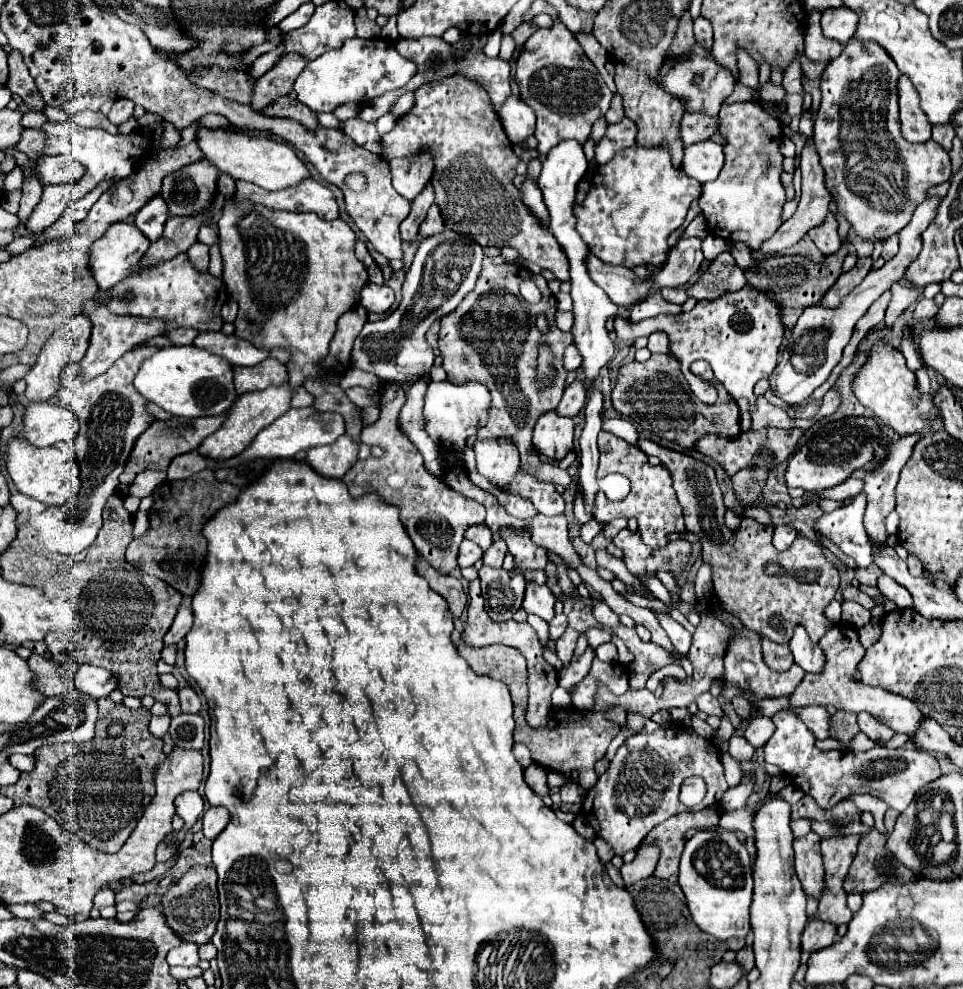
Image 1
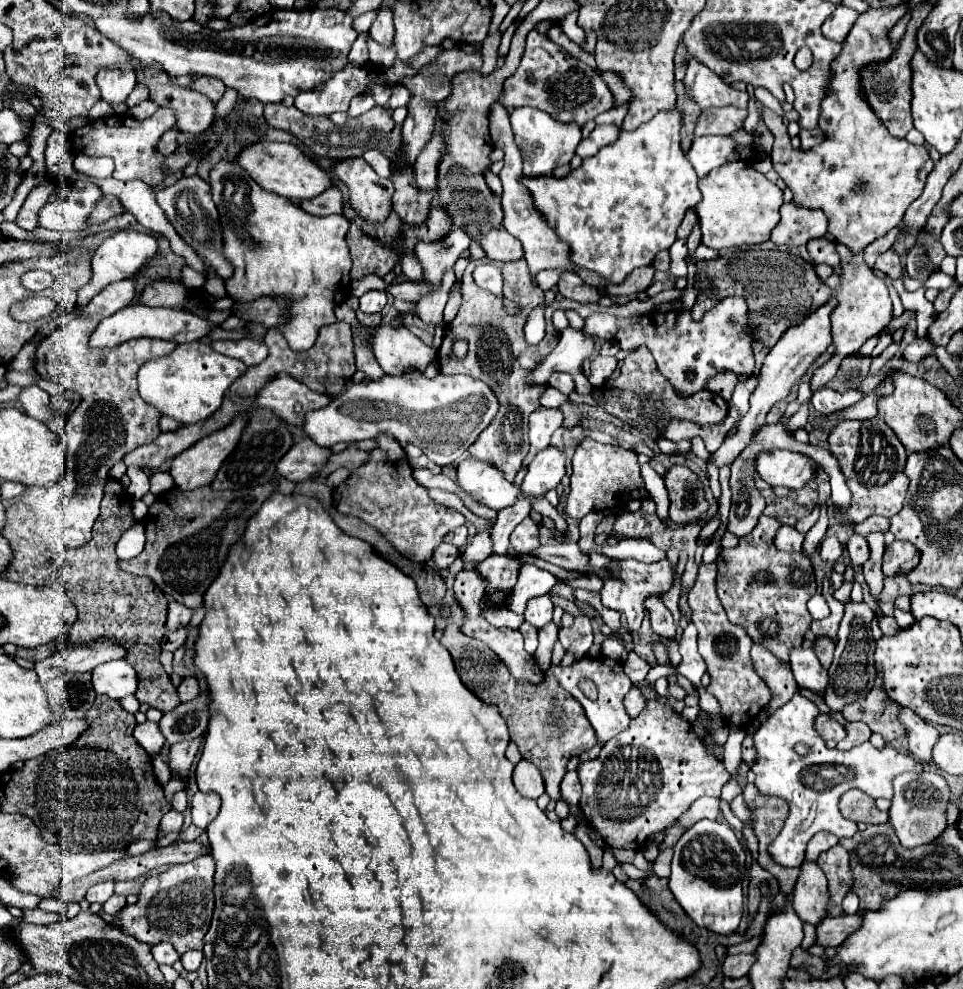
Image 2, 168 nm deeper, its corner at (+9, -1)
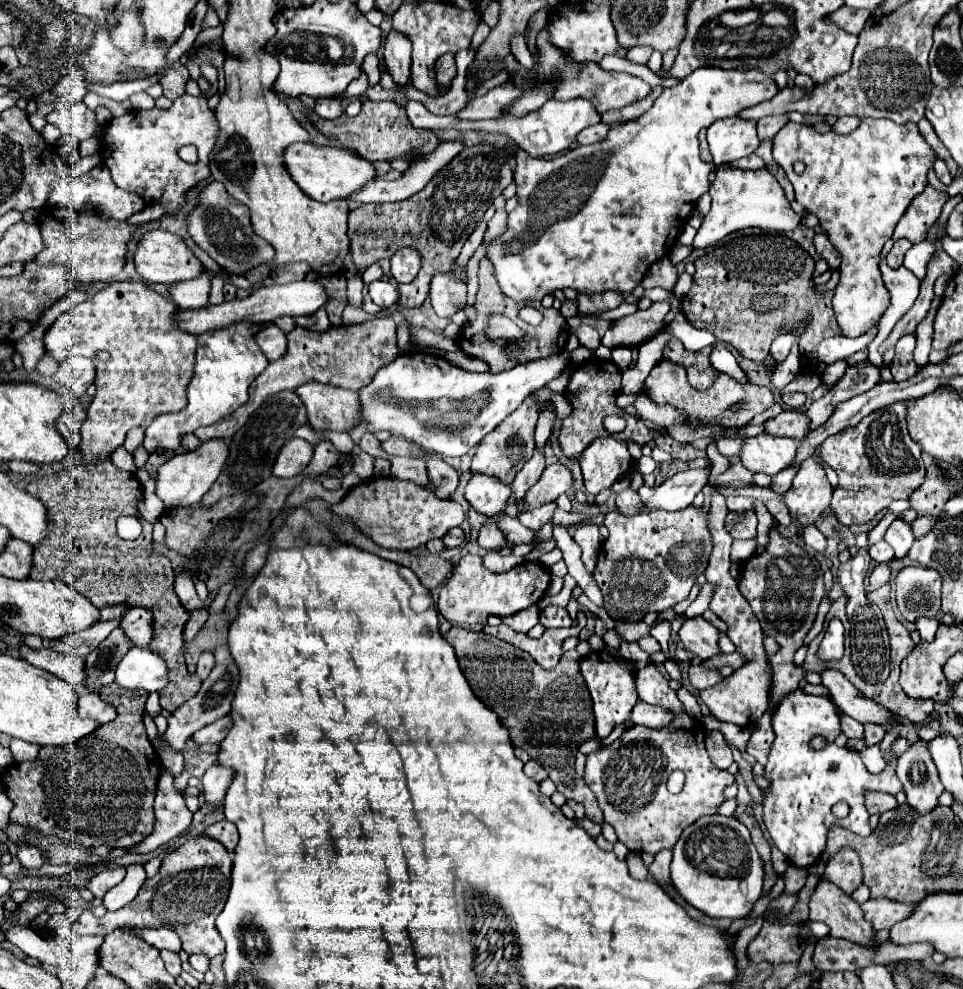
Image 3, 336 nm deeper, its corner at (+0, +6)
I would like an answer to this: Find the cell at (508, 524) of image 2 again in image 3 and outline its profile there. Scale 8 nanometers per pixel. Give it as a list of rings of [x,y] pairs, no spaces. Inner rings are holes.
[[[551,464],[543,470],[543,476],[539,482],[527,492],[527,506],[529,508],[539,508],[547,502],[557,500],[561,494],[565,494],[573,486],[571,472],[565,464]]]

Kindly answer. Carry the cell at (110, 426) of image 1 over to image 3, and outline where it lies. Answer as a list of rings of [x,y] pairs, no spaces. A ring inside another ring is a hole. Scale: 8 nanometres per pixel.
[[[125,278],[113,280],[85,302],[73,306],[69,312],[61,314],[53,326],[45,332],[45,348],[57,362],[63,362],[65,356],[91,356],[97,364],[97,394],[87,410],[87,420],[81,426],[81,452],[83,464],[99,462],[111,456],[115,448],[119,448],[125,440],[129,428],[141,426],[147,428],[155,416],[165,412],[177,412],[187,404],[187,384],[195,372],[195,350],[197,338],[189,332],[177,328],[171,322],[171,314],[177,310],[175,302],[163,298],[157,290],[153,290],[143,278]],[[97,352],[111,352],[109,360],[99,360]]]

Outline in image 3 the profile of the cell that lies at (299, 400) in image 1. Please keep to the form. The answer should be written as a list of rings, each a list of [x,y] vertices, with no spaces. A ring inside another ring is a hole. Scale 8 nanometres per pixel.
[[[317,382],[303,384],[295,392],[307,408],[309,424],[317,430],[349,432],[349,428],[355,428],[355,422],[361,422],[357,392]]]

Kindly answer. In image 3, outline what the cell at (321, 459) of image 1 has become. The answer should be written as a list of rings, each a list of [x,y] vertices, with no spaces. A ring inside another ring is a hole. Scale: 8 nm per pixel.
[[[291,438],[289,444],[283,444],[275,464],[273,476],[277,478],[293,478],[305,470],[313,456],[313,446],[301,438]]]

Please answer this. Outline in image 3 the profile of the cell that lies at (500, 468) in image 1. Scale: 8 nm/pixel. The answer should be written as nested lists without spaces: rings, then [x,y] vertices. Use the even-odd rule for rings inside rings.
[[[473,474],[465,488],[465,500],[469,502],[469,506],[487,518],[499,514],[505,508],[509,496],[511,486],[483,474]]]

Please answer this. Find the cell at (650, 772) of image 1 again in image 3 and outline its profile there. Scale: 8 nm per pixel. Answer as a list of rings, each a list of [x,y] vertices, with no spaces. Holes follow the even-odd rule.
[[[645,666],[641,670],[637,670],[637,692],[639,698],[647,704],[655,704],[661,708],[667,708],[675,714],[675,720],[661,728],[661,730],[653,730],[647,726],[633,726],[629,730],[623,732],[621,738],[617,738],[615,742],[599,748],[597,752],[591,752],[587,756],[587,764],[585,764],[585,782],[587,786],[593,790],[595,798],[599,800],[599,806],[605,814],[605,822],[611,824],[619,836],[619,842],[623,842],[631,852],[649,852],[649,854],[657,854],[661,850],[673,850],[675,842],[679,840],[681,832],[693,824],[697,818],[701,816],[711,816],[717,812],[717,808],[723,804],[723,790],[735,782],[735,776],[729,774],[727,770],[719,770],[707,750],[705,750],[705,730],[703,724],[699,720],[693,720],[681,700],[677,698],[677,692],[669,688],[667,678],[657,670],[657,666]],[[673,770],[681,770],[685,772],[685,786],[679,794],[671,794],[667,790],[667,778]]]

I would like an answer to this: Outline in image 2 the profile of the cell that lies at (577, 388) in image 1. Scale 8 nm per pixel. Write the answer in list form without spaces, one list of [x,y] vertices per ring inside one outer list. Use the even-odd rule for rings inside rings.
[[[540,407],[530,415],[530,453],[522,463],[524,467],[528,467],[532,457],[550,443],[552,433],[562,425],[562,421],[564,421],[564,413],[560,409]]]

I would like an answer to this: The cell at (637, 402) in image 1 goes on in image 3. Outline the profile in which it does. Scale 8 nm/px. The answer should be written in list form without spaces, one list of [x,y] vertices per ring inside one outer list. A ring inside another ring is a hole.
[[[661,360],[655,364],[651,374],[645,380],[645,390],[643,390],[653,402],[657,404],[669,404],[677,410],[681,410],[685,416],[689,416],[689,424],[721,424],[725,420],[731,420],[737,426],[747,424],[753,416],[765,412],[767,408],[773,406],[773,392],[763,386],[753,386],[753,384],[741,384],[735,378],[721,374],[711,388],[699,392],[687,384],[687,372],[683,366],[673,364],[671,360]],[[733,406],[739,406],[739,410],[733,410]]]

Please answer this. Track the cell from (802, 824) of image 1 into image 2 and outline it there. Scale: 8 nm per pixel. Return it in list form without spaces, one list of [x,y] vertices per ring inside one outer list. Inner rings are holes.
[[[794,695],[786,705],[774,711],[754,735],[754,747],[758,751],[756,761],[752,763],[752,771],[756,773],[754,785],[760,793],[778,795],[790,803],[790,815],[784,823],[784,829],[772,841],[772,849],[768,849],[772,859],[786,867],[802,865],[806,843],[818,831],[830,831],[838,838],[850,838],[856,834],[857,824],[846,820],[839,811],[838,799],[842,797],[842,793],[856,787],[873,799],[883,798],[891,801],[894,797],[892,781],[896,775],[906,771],[924,771],[924,765],[918,759],[902,755],[890,745],[876,749],[866,741],[850,751],[828,749],[814,731],[814,717],[818,713],[818,707],[810,699],[806,699],[804,695]],[[796,743],[808,745],[810,753],[798,755],[794,751]]]

